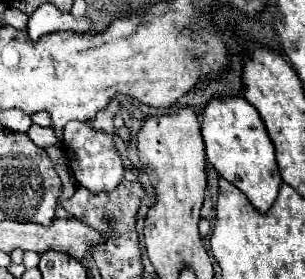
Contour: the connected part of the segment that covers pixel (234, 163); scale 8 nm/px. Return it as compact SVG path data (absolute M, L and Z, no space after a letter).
M245 98L211 100L203 112L201 134L205 140L207 160L213 164L213 168L227 182L237 186L255 206L255 210L265 214L273 206L283 180L279 174L275 176L275 150L259 112L245 102Z

